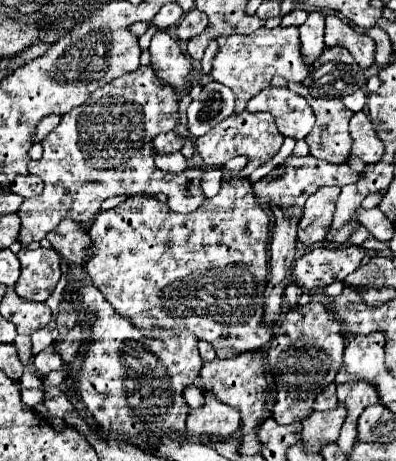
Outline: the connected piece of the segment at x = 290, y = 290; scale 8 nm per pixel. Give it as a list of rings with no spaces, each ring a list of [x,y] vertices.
[[[295,283],[287,285],[287,289],[285,289],[285,299],[287,299],[287,303],[289,303],[291,309],[297,309],[297,307],[299,307],[299,297],[301,297],[301,295],[303,295],[303,289],[295,287]]]

